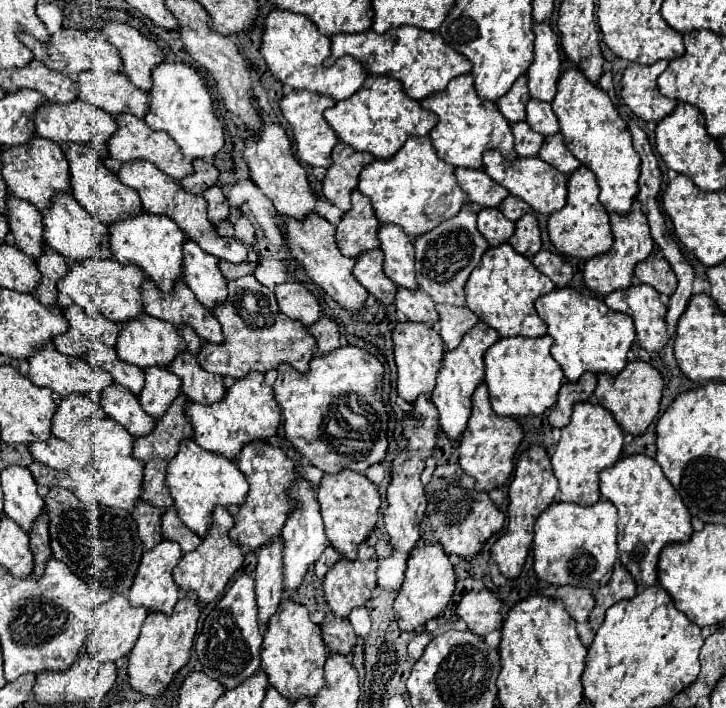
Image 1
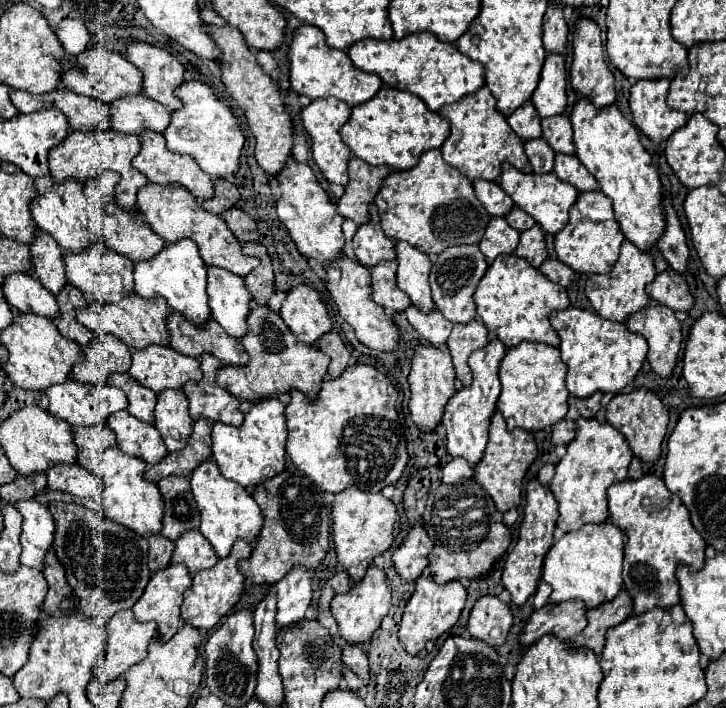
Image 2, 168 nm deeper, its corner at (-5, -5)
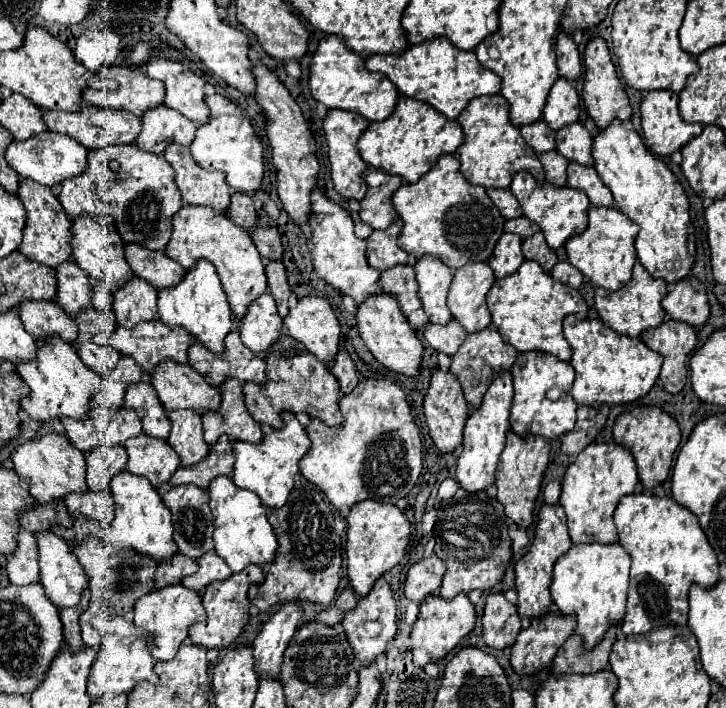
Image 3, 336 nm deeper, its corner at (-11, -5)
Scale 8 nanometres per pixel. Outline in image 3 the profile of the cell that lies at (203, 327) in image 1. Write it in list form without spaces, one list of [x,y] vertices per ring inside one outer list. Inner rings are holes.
[[[238,330],[230,332],[226,336],[226,352],[224,358],[216,358],[212,352],[208,352],[198,342],[192,344],[192,350],[188,352],[192,368],[208,378],[208,382],[214,388],[222,388],[226,378],[236,378],[240,382],[254,382],[254,384],[266,384],[266,362],[262,356],[256,356],[252,350],[248,350]]]

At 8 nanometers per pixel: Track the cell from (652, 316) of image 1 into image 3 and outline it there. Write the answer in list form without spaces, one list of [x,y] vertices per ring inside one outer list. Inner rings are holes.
[[[666,320],[662,326],[646,330],[642,334],[642,342],[650,350],[662,354],[664,364],[660,372],[660,382],[666,392],[678,394],[686,384],[688,356],[698,346],[696,330],[684,322]]]

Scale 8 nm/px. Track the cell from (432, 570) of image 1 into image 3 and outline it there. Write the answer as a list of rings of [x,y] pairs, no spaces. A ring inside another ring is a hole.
[[[458,594],[454,600],[442,600],[440,596],[428,598],[428,602],[422,602],[418,620],[414,624],[414,630],[410,634],[414,664],[418,668],[424,668],[428,662],[438,662],[446,654],[450,654],[464,636],[468,636],[476,628],[476,610],[470,604],[466,594]]]

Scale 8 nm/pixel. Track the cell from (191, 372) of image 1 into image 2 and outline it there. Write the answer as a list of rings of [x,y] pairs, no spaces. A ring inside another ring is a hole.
[[[200,354],[198,360],[200,360],[200,370],[202,370],[202,380],[198,382],[190,380],[182,388],[190,400],[192,420],[204,416],[214,422],[240,426],[244,414],[238,408],[240,406],[238,398],[232,396],[228,390],[220,388],[214,380],[216,370],[222,366],[222,362],[218,362],[218,358],[214,358],[212,354]]]

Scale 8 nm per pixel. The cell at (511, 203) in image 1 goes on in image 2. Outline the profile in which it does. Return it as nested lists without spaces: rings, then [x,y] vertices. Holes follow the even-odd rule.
[[[514,206],[514,208],[510,210],[510,214],[506,216],[506,222],[508,222],[514,230],[518,230],[518,232],[524,232],[524,230],[528,230],[530,226],[534,226],[534,218],[532,218],[530,214],[526,214],[524,210],[520,210],[518,206]]]

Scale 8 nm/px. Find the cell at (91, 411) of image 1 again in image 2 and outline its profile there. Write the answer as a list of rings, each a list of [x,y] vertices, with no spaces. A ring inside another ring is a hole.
[[[108,424],[100,426],[80,426],[74,430],[74,442],[78,446],[78,462],[84,464],[84,458],[90,454],[100,454],[106,448],[116,444],[116,434]]]

